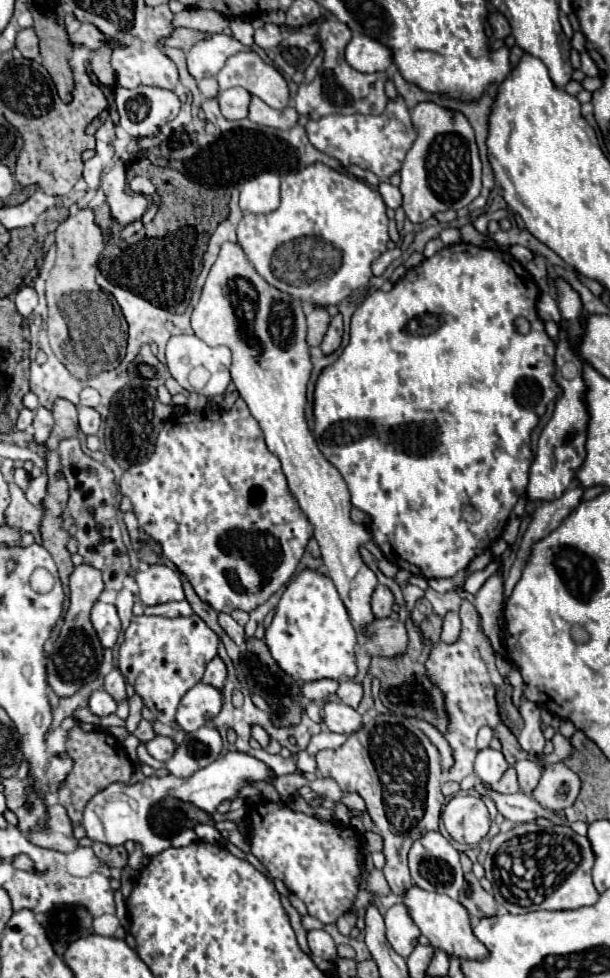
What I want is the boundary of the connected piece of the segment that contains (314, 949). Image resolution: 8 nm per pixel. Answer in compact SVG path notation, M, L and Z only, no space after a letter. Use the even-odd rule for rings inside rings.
M311 930L307 932L307 942L311 948L311 954L321 960L337 960L337 944L325 930Z

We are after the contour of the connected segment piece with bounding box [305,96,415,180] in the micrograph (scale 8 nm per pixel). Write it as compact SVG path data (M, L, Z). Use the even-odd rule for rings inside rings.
M399 96L395 102L389 100L387 110L379 116L325 116L319 122L309 120L307 134L313 146L333 158L337 158L343 166L357 164L365 170L371 170L381 180L387 180L393 172L399 172L403 158L413 144L415 130L411 124L409 108L405 106L403 98Z

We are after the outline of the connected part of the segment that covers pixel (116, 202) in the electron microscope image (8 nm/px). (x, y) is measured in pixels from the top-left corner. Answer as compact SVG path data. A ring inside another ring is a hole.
M123 160L105 176L103 190L107 194L107 202L111 206L111 214L123 226L128 225L129 222L139 220L143 216L143 212L147 210L147 206L149 206L149 200L145 200L143 194L127 194Z

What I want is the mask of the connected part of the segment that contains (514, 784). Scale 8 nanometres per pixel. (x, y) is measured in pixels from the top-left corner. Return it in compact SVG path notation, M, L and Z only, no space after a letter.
M509 766L507 772L501 776L501 780L495 782L491 788L497 790L497 792L503 792L503 794L515 794L515 792L519 792L519 782L517 782L515 768Z

